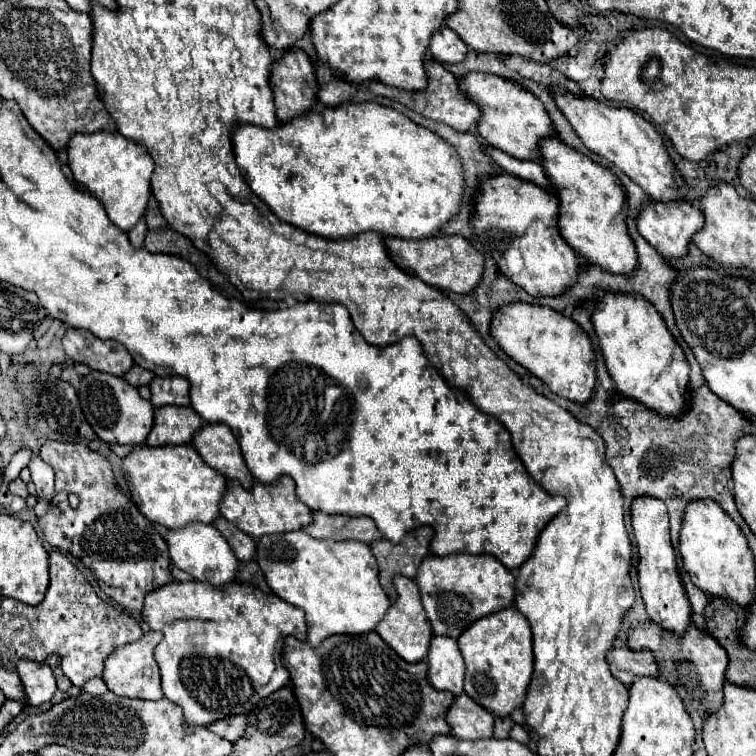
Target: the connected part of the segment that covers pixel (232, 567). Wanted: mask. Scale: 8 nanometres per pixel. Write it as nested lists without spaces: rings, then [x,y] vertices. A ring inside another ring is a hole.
[[[188,525],[188,529],[168,531],[164,535],[164,541],[168,541],[168,551],[170,551],[172,563],[178,569],[190,573],[194,579],[208,581],[216,587],[222,587],[236,579],[238,559],[214,525]]]

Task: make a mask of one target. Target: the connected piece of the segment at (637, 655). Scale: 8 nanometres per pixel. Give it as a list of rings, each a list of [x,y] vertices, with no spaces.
[[[614,647],[612,651],[608,651],[606,657],[612,675],[624,683],[630,685],[634,681],[634,677],[640,675],[648,675],[648,677],[658,677],[658,665],[656,659],[652,657],[650,651],[632,651],[628,647]]]

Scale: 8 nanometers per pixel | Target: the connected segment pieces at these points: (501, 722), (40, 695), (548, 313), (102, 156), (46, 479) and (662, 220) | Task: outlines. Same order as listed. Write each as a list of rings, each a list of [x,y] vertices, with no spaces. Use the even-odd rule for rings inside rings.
[[[494,717],[494,737],[496,739],[504,739],[504,737],[508,737],[508,733],[510,733],[510,729],[512,729],[512,725],[514,725],[514,721],[510,719],[510,717]]]
[[[20,661],[16,671],[20,675],[24,695],[28,697],[28,703],[32,707],[38,707],[38,705],[50,701],[52,695],[56,693],[56,679],[54,679],[52,669],[46,663]]]
[[[512,303],[492,315],[490,333],[502,351],[550,387],[552,393],[574,403],[590,401],[596,387],[594,349],[588,335],[570,317],[540,305]]]
[[[118,131],[76,133],[68,141],[68,163],[74,179],[102,201],[116,227],[130,231],[144,217],[150,197],[150,177],[154,173],[154,161],[144,145],[126,139]]]
[[[34,457],[28,465],[32,473],[32,483],[36,485],[38,497],[44,497],[46,501],[52,501],[54,497],[54,471],[50,465],[46,465],[40,457]]]
[[[648,199],[644,203],[644,209],[640,209],[636,217],[636,227],[638,233],[656,249],[660,251],[666,259],[678,259],[688,253],[688,243],[696,231],[702,229],[704,225],[704,215],[698,209],[698,205],[690,201],[676,201],[676,205],[660,205],[660,201]]]

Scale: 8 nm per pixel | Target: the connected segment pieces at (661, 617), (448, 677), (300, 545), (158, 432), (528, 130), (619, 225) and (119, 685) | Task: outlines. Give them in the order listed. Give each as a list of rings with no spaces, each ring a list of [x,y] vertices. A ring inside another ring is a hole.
[[[636,497],[632,503],[632,529],[634,539],[638,547],[638,583],[640,583],[640,595],[646,605],[648,617],[662,625],[666,631],[684,633],[686,627],[692,623],[692,609],[690,601],[684,593],[678,565],[676,565],[676,553],[670,543],[670,527],[668,527],[668,511],[664,501],[656,497]]]
[[[432,637],[428,649],[428,681],[438,691],[460,695],[464,689],[464,661],[456,639]]]
[[[298,529],[272,537],[258,537],[256,549],[256,561],[272,593],[306,613],[306,641],[310,645],[320,645],[326,637],[338,633],[370,633],[390,607],[390,599],[378,583],[376,559],[364,543],[320,541]]]
[[[154,407],[154,423],[146,445],[182,445],[202,429],[202,419],[192,407]]]
[[[468,73],[468,77],[458,77],[460,91],[476,103],[482,111],[482,117],[476,123],[476,133],[492,147],[502,149],[504,153],[522,159],[522,161],[536,161],[540,163],[540,147],[538,143],[546,137],[554,135],[552,121],[536,97],[516,83],[510,83],[492,73]]]
[[[558,137],[544,141],[542,167],[554,187],[554,195],[560,201],[558,227],[562,239],[588,263],[594,263],[610,273],[630,275],[638,265],[638,257],[634,241],[628,237],[628,229],[624,227],[624,213],[628,207],[624,189],[616,175],[570,145],[558,141]]]
[[[148,631],[138,641],[116,647],[112,651],[112,655],[108,655],[104,661],[102,679],[104,679],[106,687],[116,695],[130,697],[130,699],[152,699],[152,701],[156,701],[156,699],[164,697],[162,687],[160,687],[158,663],[154,659],[154,647],[160,643],[160,639],[162,639],[162,633]]]

